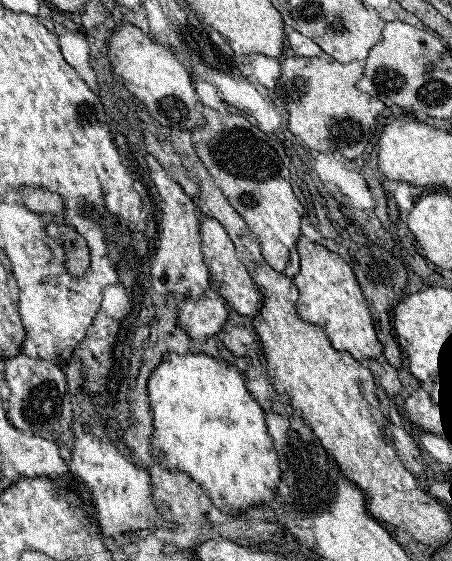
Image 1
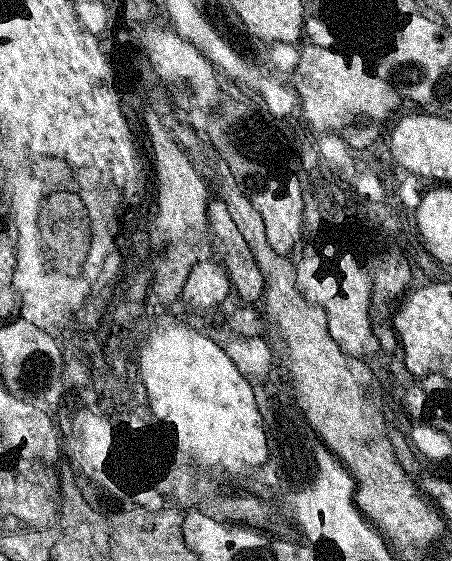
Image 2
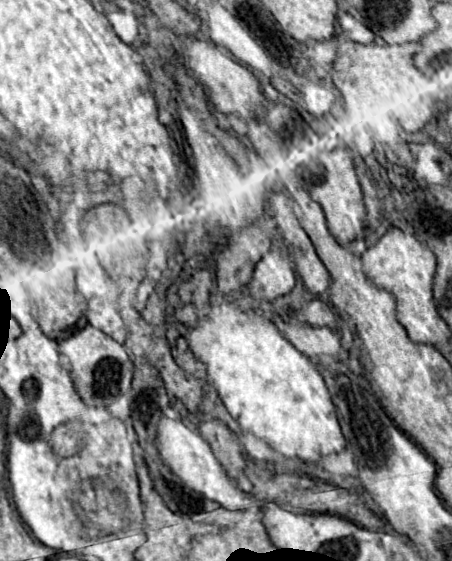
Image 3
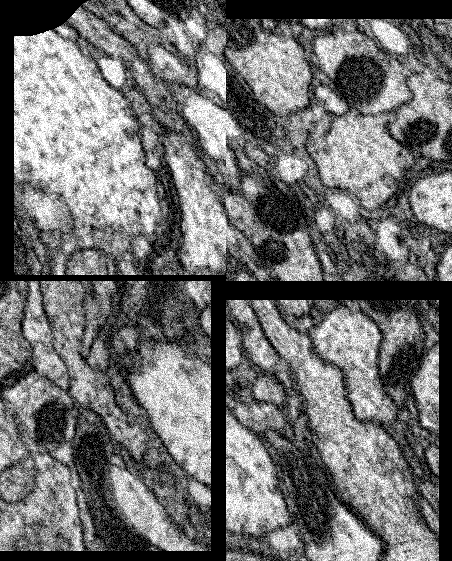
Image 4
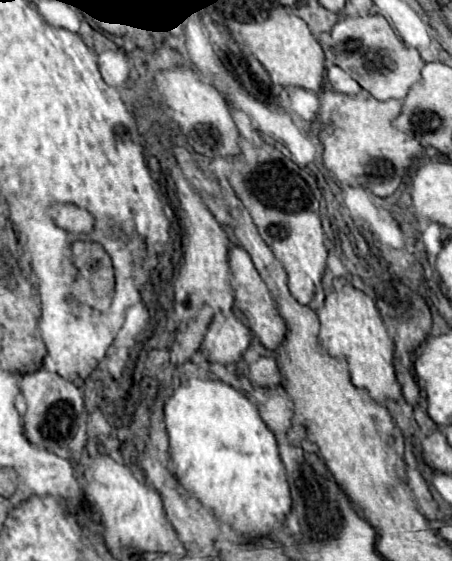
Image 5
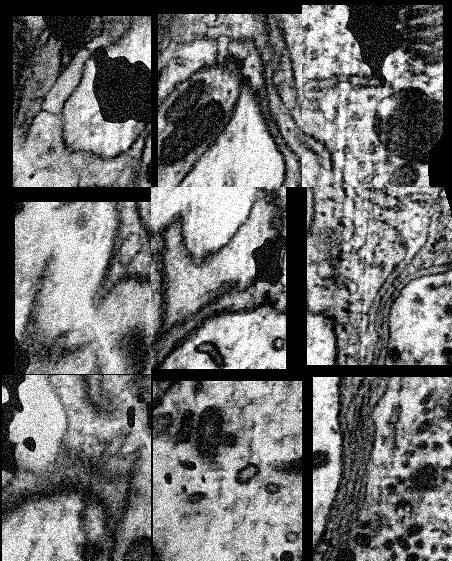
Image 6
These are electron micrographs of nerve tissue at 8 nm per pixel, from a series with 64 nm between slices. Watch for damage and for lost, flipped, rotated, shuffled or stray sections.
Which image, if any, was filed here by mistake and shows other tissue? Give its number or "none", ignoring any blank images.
6

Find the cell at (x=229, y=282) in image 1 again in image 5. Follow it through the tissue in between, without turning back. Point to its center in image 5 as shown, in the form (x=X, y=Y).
(x=254, y=298)

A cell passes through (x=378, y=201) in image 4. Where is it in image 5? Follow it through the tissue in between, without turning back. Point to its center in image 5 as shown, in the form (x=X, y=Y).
(x=362, y=148)

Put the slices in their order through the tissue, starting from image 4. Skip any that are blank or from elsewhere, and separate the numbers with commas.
4, 3, 2, 5, 1

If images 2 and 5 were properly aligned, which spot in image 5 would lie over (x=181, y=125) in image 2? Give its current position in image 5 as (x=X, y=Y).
(x=204, y=173)

